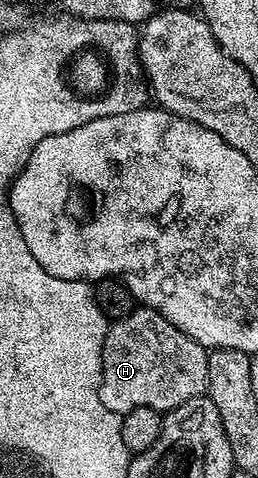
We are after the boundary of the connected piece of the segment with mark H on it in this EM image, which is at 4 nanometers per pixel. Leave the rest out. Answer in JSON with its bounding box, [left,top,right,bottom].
[99,305,209,417]

